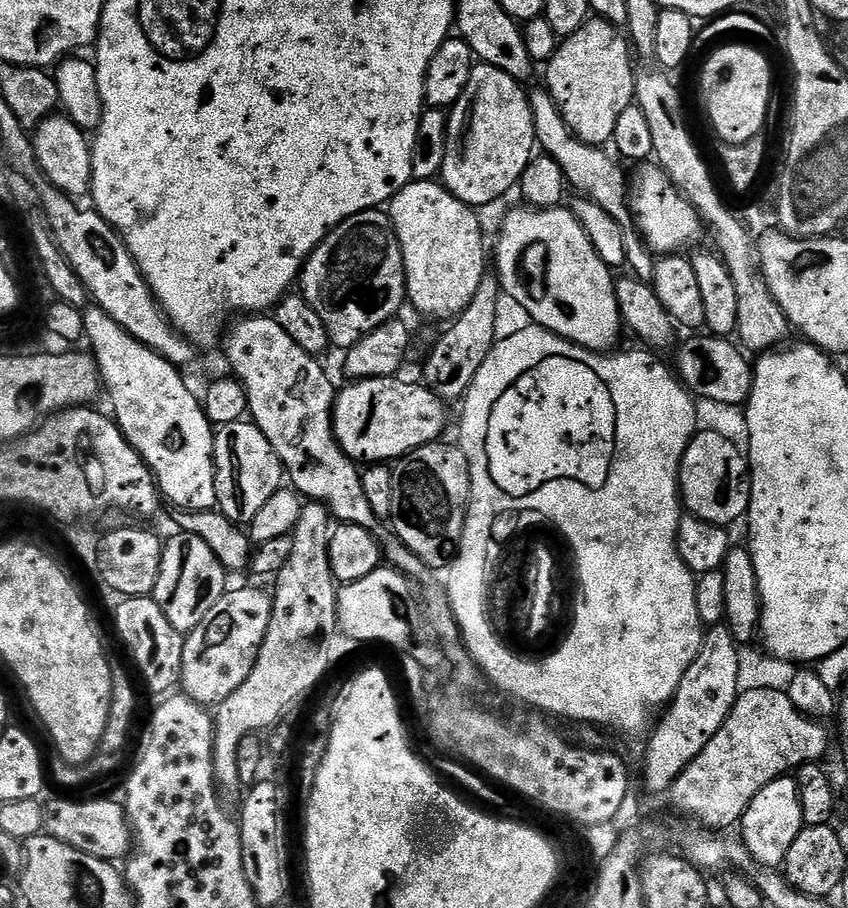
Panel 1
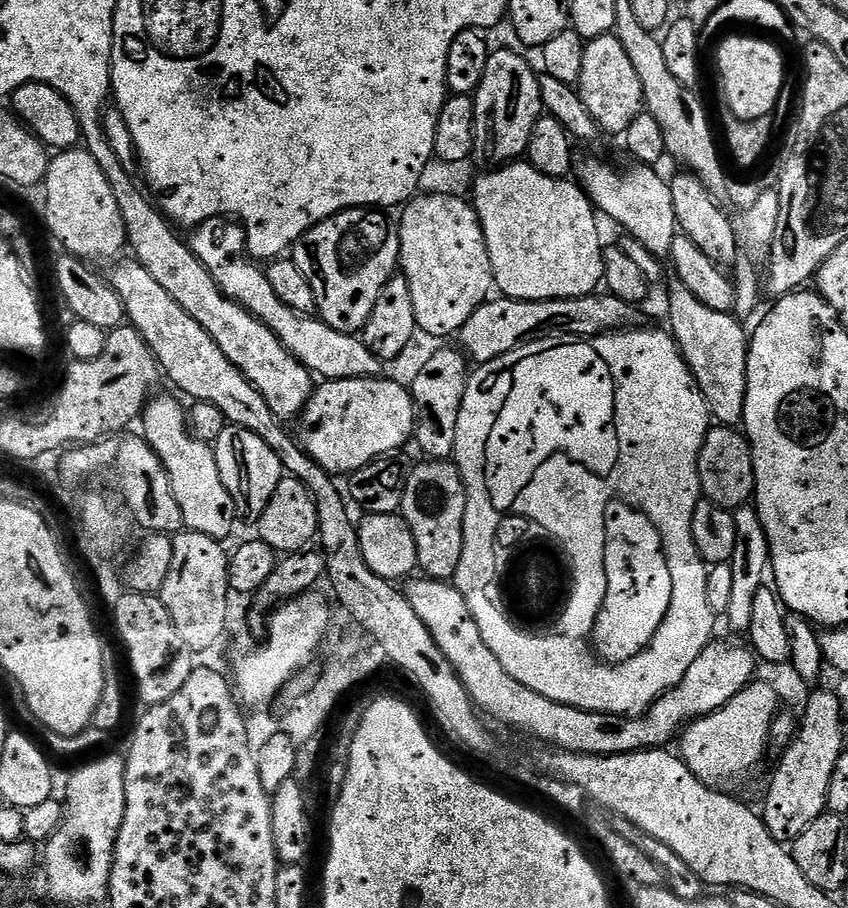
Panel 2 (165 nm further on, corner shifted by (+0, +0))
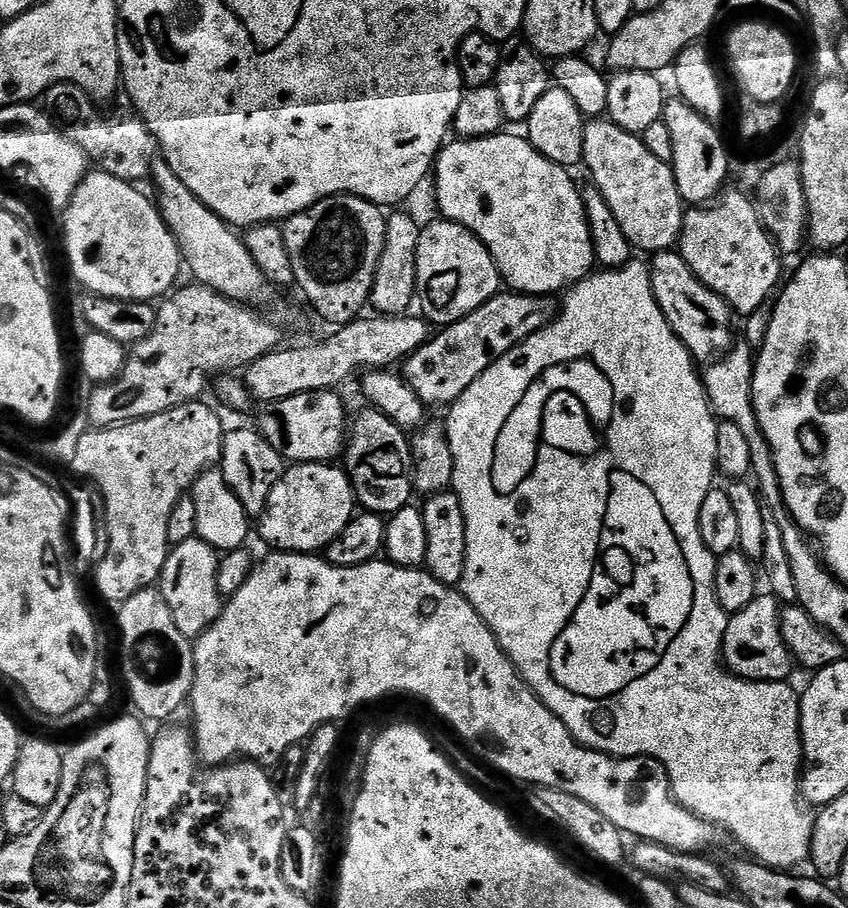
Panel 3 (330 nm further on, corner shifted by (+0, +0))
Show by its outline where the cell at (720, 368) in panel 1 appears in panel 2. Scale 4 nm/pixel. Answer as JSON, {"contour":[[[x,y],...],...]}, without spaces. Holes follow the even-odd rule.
{"contour":[[[593,294],[561,300],[510,300],[489,299],[481,308],[474,310],[458,333],[459,347],[469,361],[477,365],[497,360],[510,350],[521,348],[535,340],[572,336],[576,340],[589,340],[595,336],[606,336],[609,332],[639,330],[645,327],[644,308],[626,302],[611,294]]]}

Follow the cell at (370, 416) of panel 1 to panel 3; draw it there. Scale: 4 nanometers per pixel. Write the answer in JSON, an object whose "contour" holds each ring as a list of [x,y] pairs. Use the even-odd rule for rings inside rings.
{"contour":[[[336,390],[303,392],[290,398],[273,400],[260,416],[258,431],[278,450],[285,461],[298,464],[323,464],[335,461],[346,448],[344,400]]]}

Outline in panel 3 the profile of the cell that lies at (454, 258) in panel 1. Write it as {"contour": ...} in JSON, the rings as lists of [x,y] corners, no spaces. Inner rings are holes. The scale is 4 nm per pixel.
{"contour":[[[436,218],[433,224],[425,223],[420,229],[418,240],[418,278],[416,287],[419,295],[424,296],[423,315],[433,325],[447,326],[474,314],[478,306],[482,306],[490,298],[494,298],[502,288],[502,277],[496,259],[490,254],[490,250],[482,243],[466,226],[455,224],[453,220]]]}

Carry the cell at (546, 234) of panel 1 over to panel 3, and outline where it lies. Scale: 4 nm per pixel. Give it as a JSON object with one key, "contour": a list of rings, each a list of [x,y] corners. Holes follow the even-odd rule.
{"contour":[[[497,134],[477,140],[456,138],[445,143],[434,165],[439,215],[466,226],[488,247],[496,259],[503,283],[511,291],[523,292],[526,296],[563,293],[578,281],[585,280],[596,264],[581,189],[576,189],[569,169],[550,162],[550,158],[543,156],[523,135],[508,135]]]}

